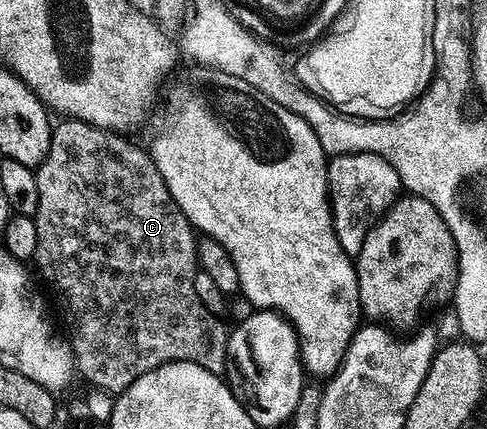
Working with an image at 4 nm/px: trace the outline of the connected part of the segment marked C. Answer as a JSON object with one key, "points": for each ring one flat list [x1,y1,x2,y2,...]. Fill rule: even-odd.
{"points":[[61,120,61,123,52,127,53,135,47,148,47,156,41,165,36,167,37,183,39,184,39,204,37,205,37,227,39,228,39,248,35,248,35,256,32,261,37,265,39,273,45,277,45,282,61,297,65,305,65,322,69,325,67,341,73,347,73,361,78,375,81,374,90,383,90,387,108,392,120,392,125,390,139,376,151,372,168,362,190,362,207,368,207,372,224,375,225,365,231,362,229,352,230,331,225,330,218,315,211,313,199,300,199,292,195,292,195,276,199,272,197,260,198,235,187,216,175,204,163,176,159,176,159,168,153,162,148,149,144,145,136,146,128,142,121,132,105,130,102,126,93,126,90,122,80,120]]}

